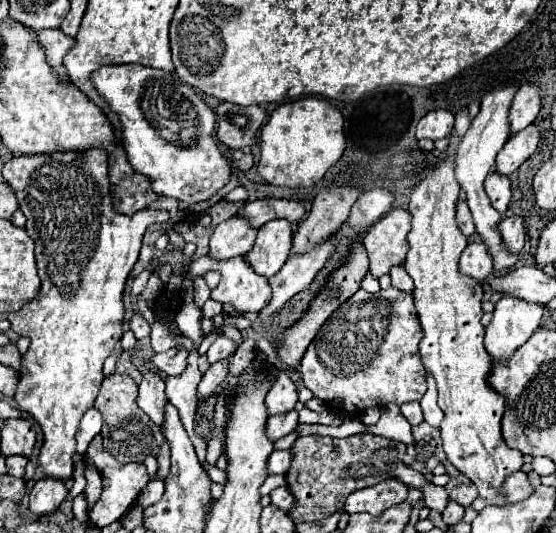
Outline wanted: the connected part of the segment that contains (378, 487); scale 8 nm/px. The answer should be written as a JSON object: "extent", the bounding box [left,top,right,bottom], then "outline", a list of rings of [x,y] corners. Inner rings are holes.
{"extent":[344,479,408,515],"outline":[[[386,479],[372,487],[354,491],[346,499],[344,509],[348,513],[366,511],[370,515],[382,515],[388,507],[406,501],[406,495],[408,495],[408,487],[404,483],[400,483],[398,479]]]}

